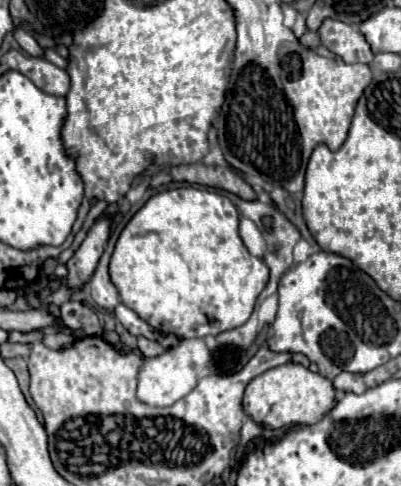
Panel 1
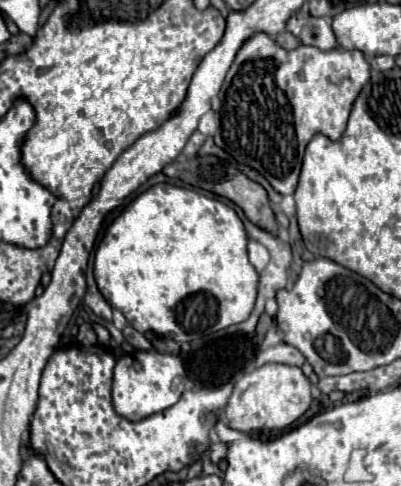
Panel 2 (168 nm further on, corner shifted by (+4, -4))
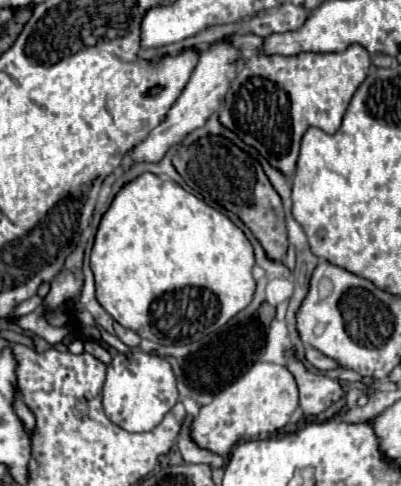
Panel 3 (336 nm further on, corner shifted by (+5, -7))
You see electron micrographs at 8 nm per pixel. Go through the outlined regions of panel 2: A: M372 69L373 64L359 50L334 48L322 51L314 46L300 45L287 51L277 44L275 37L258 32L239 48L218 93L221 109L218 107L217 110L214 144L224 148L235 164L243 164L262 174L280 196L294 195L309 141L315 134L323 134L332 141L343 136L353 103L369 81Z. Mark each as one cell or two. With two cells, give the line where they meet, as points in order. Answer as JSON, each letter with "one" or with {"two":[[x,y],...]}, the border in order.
{"A":"one"}

